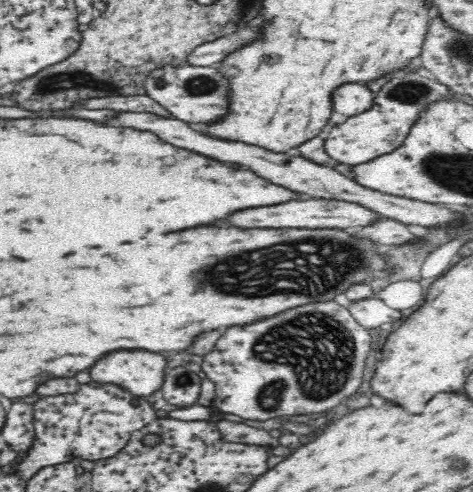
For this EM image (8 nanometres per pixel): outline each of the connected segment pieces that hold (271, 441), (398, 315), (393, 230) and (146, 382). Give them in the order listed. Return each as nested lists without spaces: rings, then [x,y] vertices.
[[[218,420],[214,422],[218,430],[222,432],[226,442],[236,442],[236,444],[252,444],[252,446],[266,446],[266,448],[276,448],[280,446],[278,438],[272,438],[266,430],[258,430],[246,424],[238,422],[228,422],[228,420]]]
[[[366,298],[360,302],[350,304],[352,316],[364,326],[364,328],[390,328],[394,322],[402,320],[402,312],[392,310],[386,302],[374,298]]]
[[[380,220],[372,226],[366,226],[366,228],[354,228],[352,230],[356,236],[364,236],[364,238],[370,238],[378,244],[394,244],[394,246],[400,246],[404,242],[418,242],[418,236],[412,234],[408,230],[406,224],[398,222],[398,220]]]
[[[114,352],[90,368],[90,376],[100,384],[116,384],[136,398],[160,394],[164,386],[166,358],[150,352]]]

